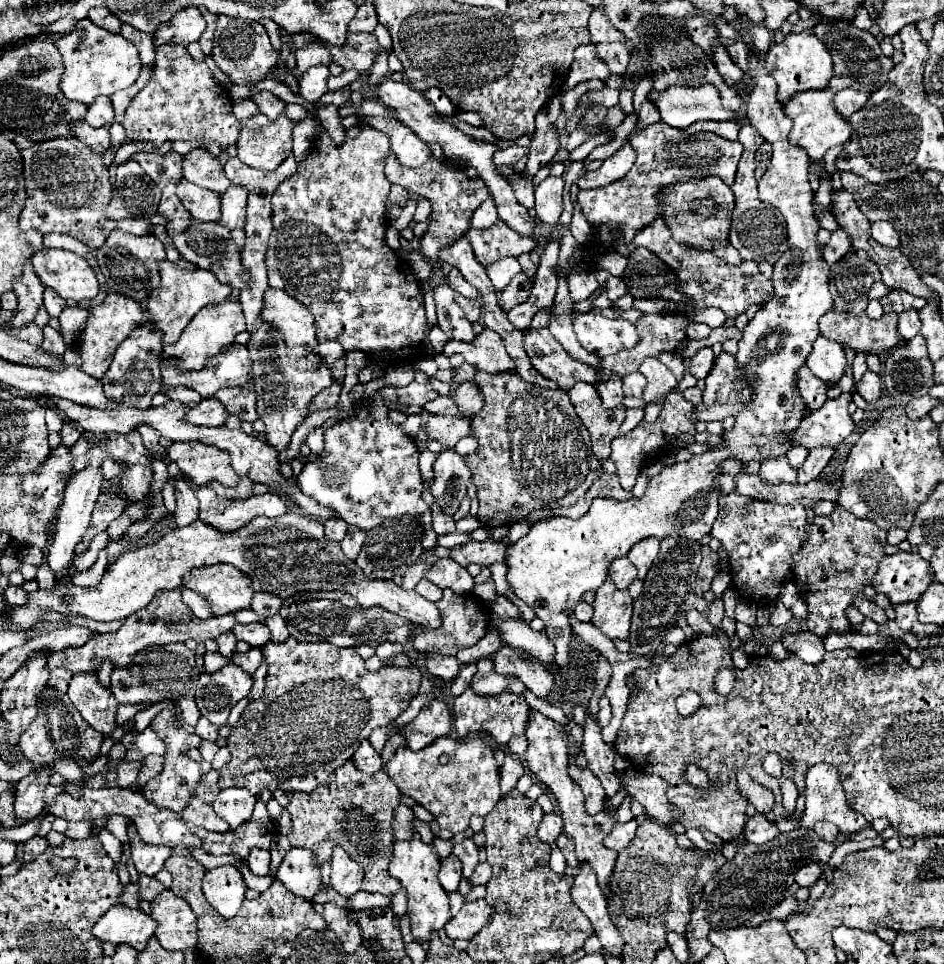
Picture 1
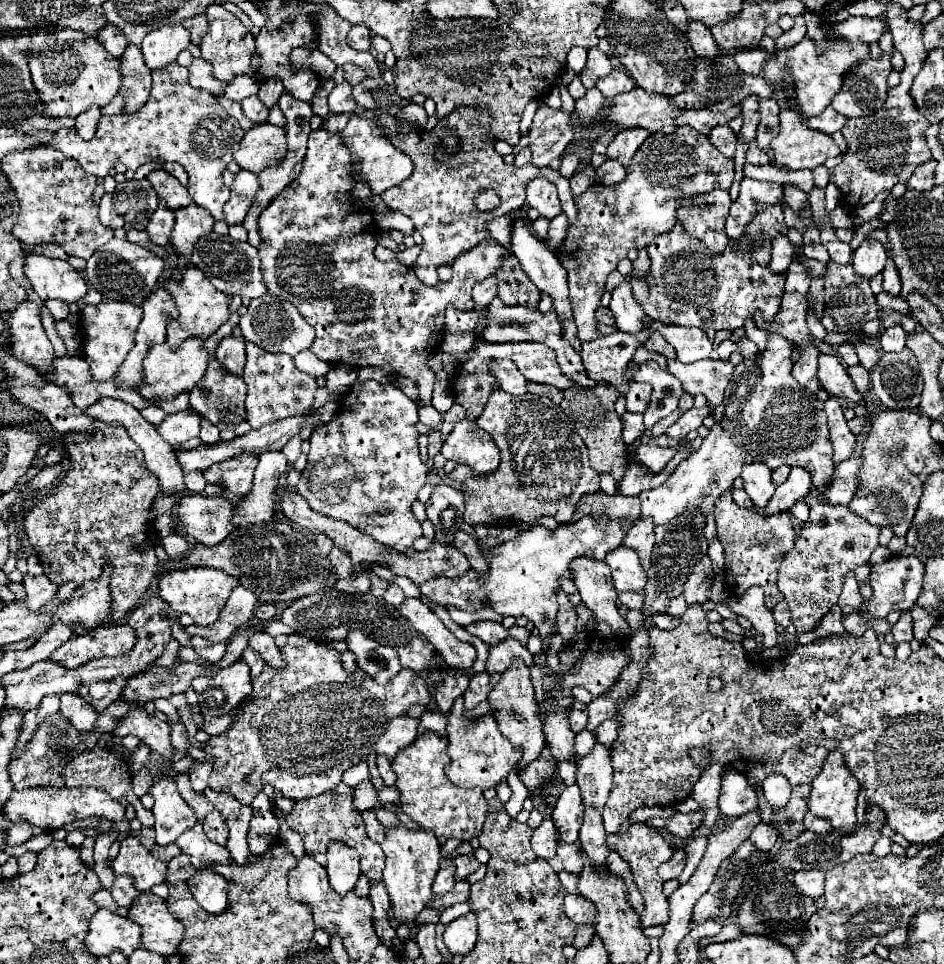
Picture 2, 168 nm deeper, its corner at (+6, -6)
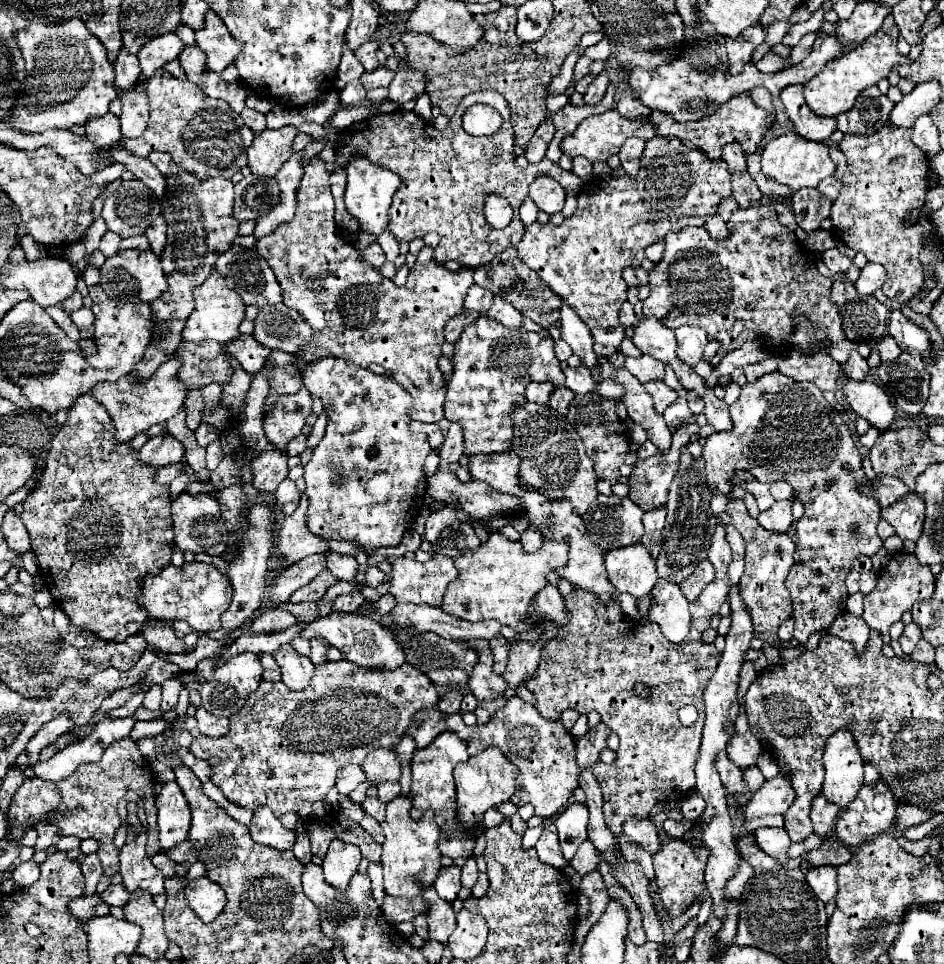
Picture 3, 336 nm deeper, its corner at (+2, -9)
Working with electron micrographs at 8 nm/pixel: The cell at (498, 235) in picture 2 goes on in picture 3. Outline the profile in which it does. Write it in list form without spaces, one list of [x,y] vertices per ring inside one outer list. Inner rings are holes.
[[[652,138],[646,142],[642,154],[640,172],[636,176],[622,178],[598,178],[582,186],[578,194],[578,208],[570,220],[564,220],[560,226],[552,224],[528,224],[522,240],[514,246],[520,260],[536,270],[536,274],[558,294],[562,296],[576,314],[590,328],[594,338],[594,352],[614,354],[624,338],[624,326],[618,322],[618,310],[626,300],[626,282],[622,280],[622,270],[632,266],[632,260],[638,250],[644,250],[650,244],[664,240],[668,232],[682,230],[684,226],[704,226],[706,218],[714,214],[716,202],[730,196],[730,174],[722,158],[710,160],[704,150],[690,148],[678,138]]]

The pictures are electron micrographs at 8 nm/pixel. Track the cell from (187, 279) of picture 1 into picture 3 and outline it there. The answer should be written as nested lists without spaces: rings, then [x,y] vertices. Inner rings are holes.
[[[212,270],[212,274],[206,278],[206,282],[202,286],[196,286],[194,300],[196,300],[196,308],[184,324],[182,342],[216,340],[220,344],[228,344],[232,338],[240,336],[238,326],[244,320],[244,308],[246,306],[244,306],[242,298],[232,288],[226,286],[224,278],[220,278],[220,274],[216,274],[216,270]]]

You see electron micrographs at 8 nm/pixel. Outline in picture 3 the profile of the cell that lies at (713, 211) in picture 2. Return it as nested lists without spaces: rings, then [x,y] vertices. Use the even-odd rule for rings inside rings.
[[[728,196],[728,198],[722,198],[722,200],[720,200],[720,204],[718,204],[718,208],[716,208],[716,214],[722,216],[724,220],[728,220],[734,208],[738,208],[738,204],[736,204],[736,200],[734,200],[732,196]]]

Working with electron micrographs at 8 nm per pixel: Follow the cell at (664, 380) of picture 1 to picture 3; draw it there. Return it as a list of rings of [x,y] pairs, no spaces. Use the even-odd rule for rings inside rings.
[[[642,356],[642,358],[626,358],[626,364],[624,366],[642,384],[646,384],[650,380],[664,380],[664,364],[662,362],[656,362],[654,358],[648,358],[648,356]]]

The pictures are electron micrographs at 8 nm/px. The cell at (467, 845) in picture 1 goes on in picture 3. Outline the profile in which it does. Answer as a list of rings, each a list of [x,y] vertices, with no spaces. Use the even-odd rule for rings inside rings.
[[[470,856],[466,860],[466,864],[462,866],[462,886],[464,888],[472,888],[478,880],[478,868],[476,868],[476,858]]]

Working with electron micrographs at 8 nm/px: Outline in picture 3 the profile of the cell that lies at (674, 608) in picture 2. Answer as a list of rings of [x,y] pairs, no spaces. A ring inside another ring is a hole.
[[[658,580],[658,584],[650,592],[650,620],[654,620],[670,642],[680,642],[688,634],[690,624],[690,602],[684,598],[682,590],[666,580]]]

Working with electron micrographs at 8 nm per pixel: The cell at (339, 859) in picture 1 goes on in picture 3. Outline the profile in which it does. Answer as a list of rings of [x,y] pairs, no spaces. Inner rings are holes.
[[[332,840],[328,854],[324,856],[324,878],[330,882],[330,886],[338,890],[348,890],[352,876],[358,872],[362,856],[358,846],[346,844],[340,840]]]

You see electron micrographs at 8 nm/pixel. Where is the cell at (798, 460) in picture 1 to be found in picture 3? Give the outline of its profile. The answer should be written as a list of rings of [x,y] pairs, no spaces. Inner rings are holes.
[[[778,480],[774,484],[770,484],[770,494],[776,498],[776,500],[782,500],[786,496],[792,496],[792,486],[786,482],[786,480]]]

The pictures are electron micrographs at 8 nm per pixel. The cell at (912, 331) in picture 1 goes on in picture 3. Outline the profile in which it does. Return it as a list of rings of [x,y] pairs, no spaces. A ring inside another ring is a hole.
[[[886,336],[878,344],[878,352],[880,352],[880,358],[882,360],[892,360],[892,358],[898,358],[902,350],[900,350],[900,346],[896,344],[896,340],[892,336]]]

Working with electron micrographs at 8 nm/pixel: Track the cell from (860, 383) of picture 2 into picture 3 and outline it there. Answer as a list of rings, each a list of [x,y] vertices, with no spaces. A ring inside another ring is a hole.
[[[852,352],[848,362],[842,364],[842,372],[852,380],[866,380],[870,368],[868,368],[868,362],[858,352]]]

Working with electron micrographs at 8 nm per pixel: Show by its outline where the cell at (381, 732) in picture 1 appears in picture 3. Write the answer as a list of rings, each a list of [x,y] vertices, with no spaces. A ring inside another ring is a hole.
[[[364,816],[362,818],[362,822],[360,822],[360,826],[378,842],[378,844],[384,844],[384,834],[382,834],[382,828],[380,828],[380,824],[372,818],[372,816]]]

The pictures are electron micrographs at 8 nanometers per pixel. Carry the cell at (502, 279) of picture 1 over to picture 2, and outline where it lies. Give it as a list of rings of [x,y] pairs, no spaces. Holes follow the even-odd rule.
[[[488,277],[480,283],[476,283],[476,287],[472,289],[472,299],[478,307],[486,307],[494,297],[496,297],[496,279],[494,277]]]

